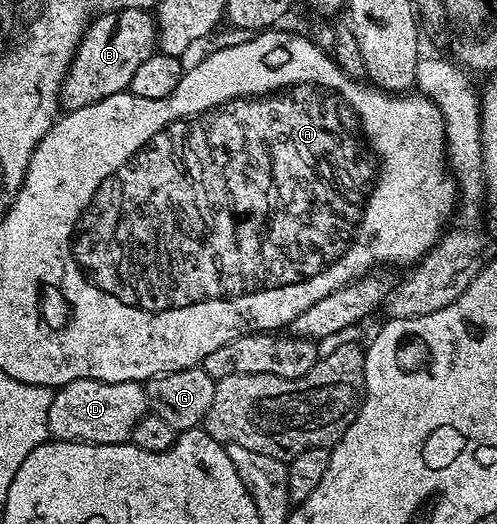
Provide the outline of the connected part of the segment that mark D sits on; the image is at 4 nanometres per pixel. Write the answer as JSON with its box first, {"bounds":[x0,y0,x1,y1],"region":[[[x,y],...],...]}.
{"bounds":[47,378,148,444],"region":[[[92,378],[73,380],[52,393],[47,432],[61,442],[101,444],[126,443],[134,426],[148,413],[147,391],[138,382],[98,382]]]}

